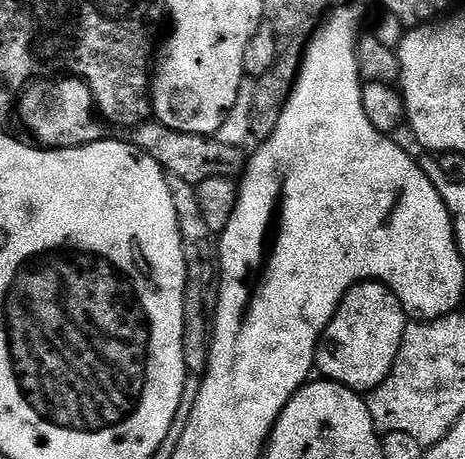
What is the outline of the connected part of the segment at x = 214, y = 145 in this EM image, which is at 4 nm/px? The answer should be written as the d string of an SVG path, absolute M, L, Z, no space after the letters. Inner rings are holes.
M150 119L144 125L136 126L135 133L137 133L137 138L135 138L137 148L151 155L151 159L158 161L166 174L179 175L179 179L193 186L203 183L203 179L215 179L216 177L237 179L244 174L247 164L247 153L244 153L246 150L240 145L219 143L215 135L204 137L194 133L175 131L156 119Z

